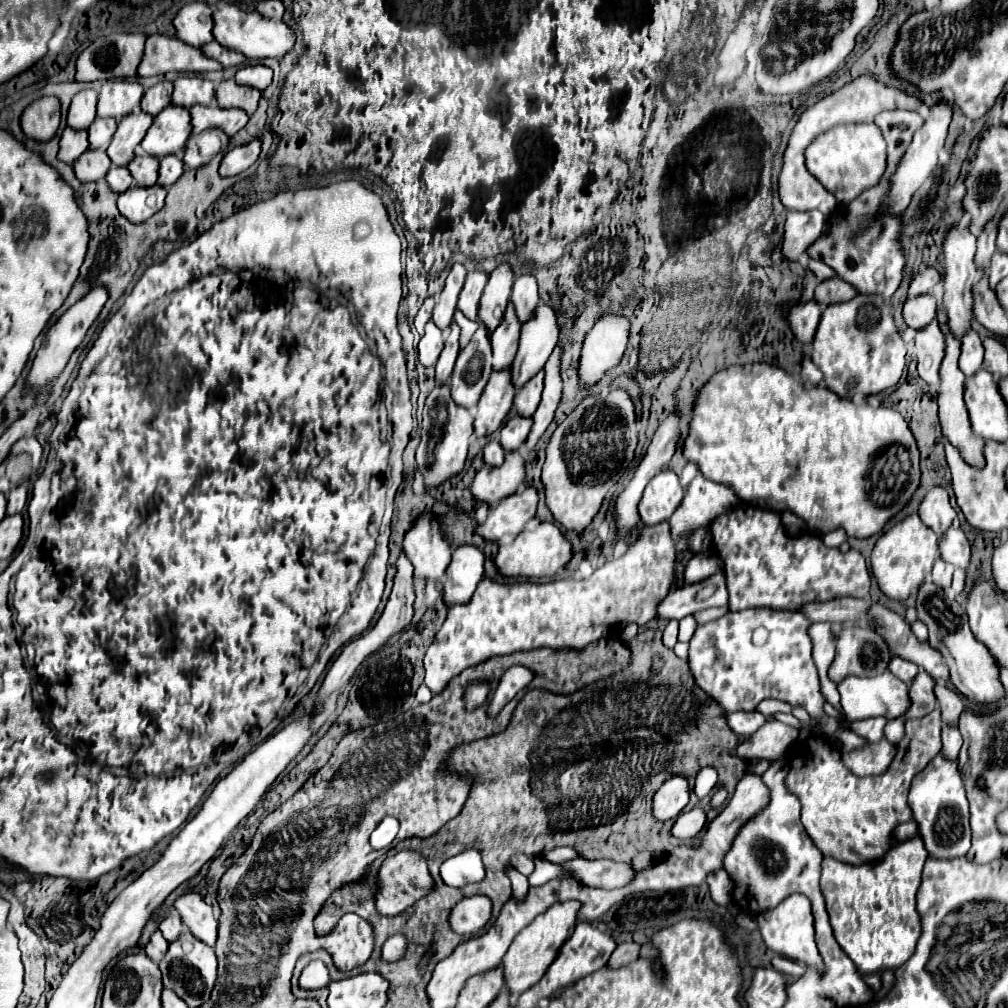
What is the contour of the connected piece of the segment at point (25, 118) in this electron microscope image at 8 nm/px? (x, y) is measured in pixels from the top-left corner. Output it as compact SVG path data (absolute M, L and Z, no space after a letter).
M42 97L24 109L20 127L26 137L34 141L48 141L60 125L60 101L56 97Z

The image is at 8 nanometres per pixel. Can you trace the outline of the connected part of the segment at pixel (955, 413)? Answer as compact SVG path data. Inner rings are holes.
M938 311L938 323L940 323L940 327L942 327L944 335L946 335L946 357L944 357L944 363L940 367L940 393L938 393L942 433L944 433L944 439L948 439L950 443L956 443L956 447L960 447L960 451L964 451L964 459L968 459L976 467L982 467L984 465L984 457L982 457L980 447L984 447L984 439L976 437L976 433L972 431L972 423L970 423L969 413L966 411L966 403L964 403L964 379L966 377L958 369L960 343L956 343L956 339L952 339L952 335L948 335L948 327L944 327L944 315L940 315L940 311Z

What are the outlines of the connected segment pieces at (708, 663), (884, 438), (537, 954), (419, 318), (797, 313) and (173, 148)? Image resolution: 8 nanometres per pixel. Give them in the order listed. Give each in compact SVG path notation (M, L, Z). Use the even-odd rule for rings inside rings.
M728 611L726 615L708 621L704 625L698 625L694 637L690 639L690 669L694 673L696 683L708 691L726 713L732 711L754 711L756 705L762 699L778 699L790 705L800 705L808 711L808 715L814 721L814 735L820 735L820 725L818 721L826 715L824 713L824 703L826 697L820 691L820 679L818 679L818 669L812 659L812 639L808 635L808 627L812 621L802 613L802 611L738 611L732 613ZM756 627L764 627L768 631L768 639L764 645L754 645L752 635Z
M746 363L746 365L730 365L726 369L716 371L706 383L704 387L698 389L696 393L696 401L694 401L694 413L692 419L688 423L688 435L684 439L684 447L682 453L688 461L696 463L700 473L720 485L730 487L736 497L744 503L764 503L762 507L770 509L770 511L790 511L794 515L798 515L800 519L806 521L808 529L824 535L830 533L838 527L844 527L848 537L870 537L882 531L882 527L886 525L886 521L896 515L912 497L912 493L916 491L916 487L920 485L920 455L918 455L918 447L916 447L916 439L912 437L912 431L908 427L908 423L904 421L904 417L894 411L894 409L886 409L886 407L872 407L868 403L858 405L850 399L842 399L838 397L834 391L822 387L822 385L804 385L800 381L796 381L792 375L788 375L782 367L772 365L772 363Z
M564 901L564 903L554 903L548 911L540 913L530 925L526 925L512 941L508 953L504 955L502 969L504 969L504 981L510 991L510 995L520 995L526 989L534 987L550 967L550 963L556 959L558 949L562 943L568 939L570 929L576 923L576 911L580 909L580 903L576 901Z
M428 297L428 299L424 301L424 305L420 307L420 311L418 311L418 315L416 315L416 319L414 319L416 331L418 331L420 335L424 335L424 325L430 321L430 317L432 317L432 309L434 309L434 299L432 299L432 297Z
M798 301L788 309L788 325L800 343L810 343L816 333L816 323L820 323L820 305L816 301Z
M168 105L154 117L154 123L140 145L148 155L160 159L166 155L182 155L188 137L190 137L188 109Z

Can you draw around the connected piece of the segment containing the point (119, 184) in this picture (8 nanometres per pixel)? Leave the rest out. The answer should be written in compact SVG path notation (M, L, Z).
M112 167L106 175L106 181L114 193L122 193L132 185L134 179L126 167Z

